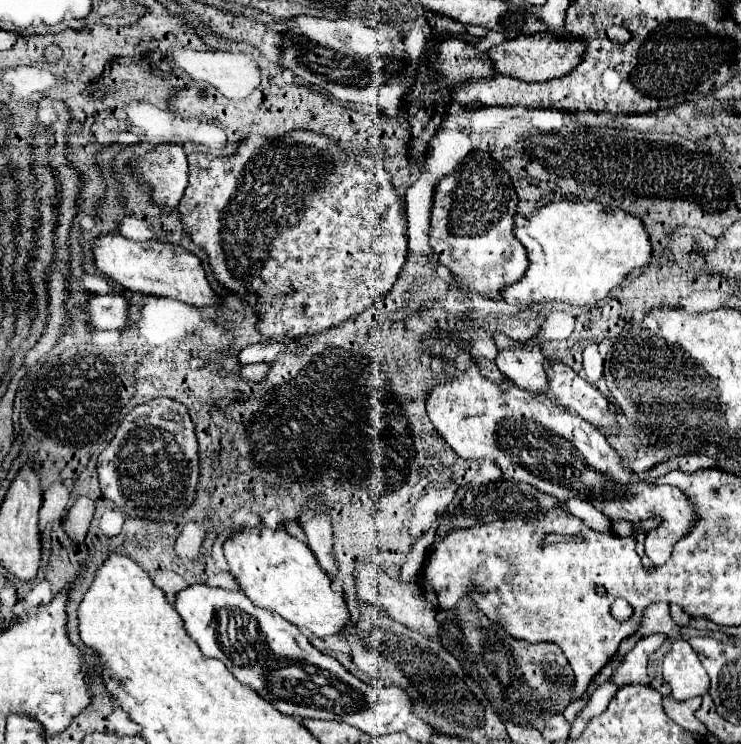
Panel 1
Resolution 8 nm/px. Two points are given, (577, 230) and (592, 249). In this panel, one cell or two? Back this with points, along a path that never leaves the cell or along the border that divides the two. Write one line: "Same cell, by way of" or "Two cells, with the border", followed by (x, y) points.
Same cell, by way of (590, 236)

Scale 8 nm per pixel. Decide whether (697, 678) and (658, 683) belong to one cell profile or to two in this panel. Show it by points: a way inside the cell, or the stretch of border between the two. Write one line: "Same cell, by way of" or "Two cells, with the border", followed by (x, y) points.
Two cells, with the border (671, 697), (672, 689), (670, 688), (670, 685), (664, 680), (662, 674), (662, 664), (665, 655), (669, 652), (669, 649), (671, 649), (672, 640)

